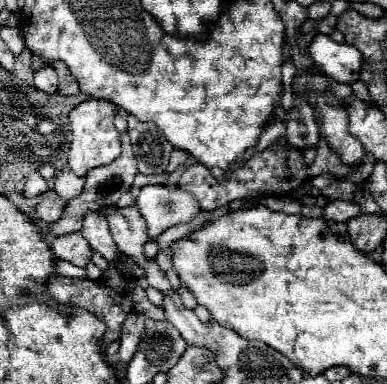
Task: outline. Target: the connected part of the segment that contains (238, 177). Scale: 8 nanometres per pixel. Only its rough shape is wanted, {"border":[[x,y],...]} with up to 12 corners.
{"border":[[285,140],[222,178],[189,166],[179,188],[215,210],[251,192],[289,194],[355,170],[323,142],[313,166]]}

